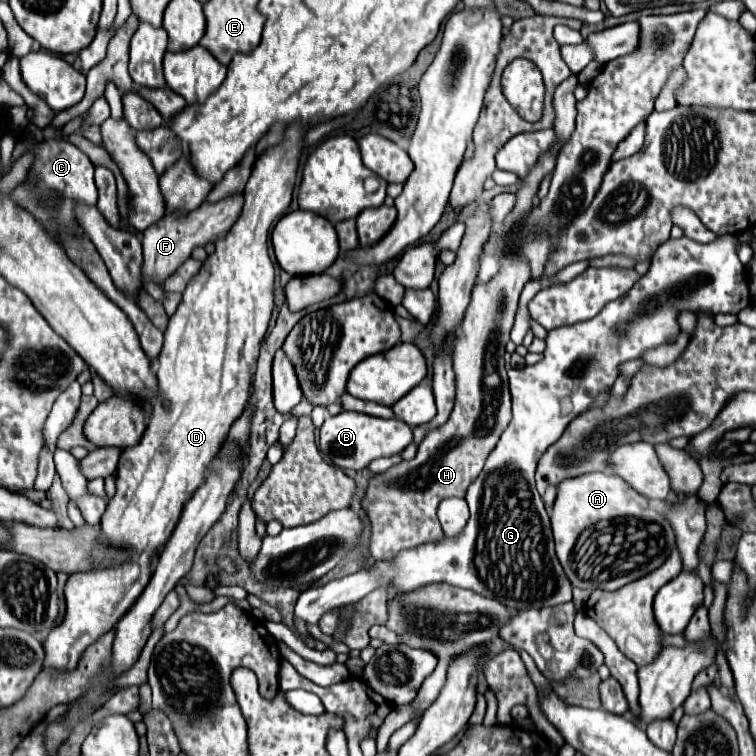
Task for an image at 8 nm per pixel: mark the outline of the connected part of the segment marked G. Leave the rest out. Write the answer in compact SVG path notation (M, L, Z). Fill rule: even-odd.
M752 232L718 236L708 244L698 244L686 236L678 240L670 238L654 252L650 270L628 294L608 302L596 318L550 330L542 362L508 370L512 420L466 492L470 518L464 530L452 538L442 536L440 542L402 550L388 562L376 560L340 580L310 586L296 602L296 616L318 624L322 614L344 604L354 604L376 588L416 590L432 582L470 588L512 610L570 602L572 586L556 558L550 518L534 484L538 458L562 436L578 414L588 410L596 394L614 384L622 362L640 358L644 350L678 338L676 314L680 310L738 314L750 304L748 274L738 260L738 246L750 244L750 240Z

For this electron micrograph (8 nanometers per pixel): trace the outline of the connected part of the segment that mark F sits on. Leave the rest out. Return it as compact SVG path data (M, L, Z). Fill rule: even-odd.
M238 194L238 198L222 198L222 202L214 202L214 206L206 206L204 202L198 210L186 214L186 218L178 218L178 214L174 214L174 218L162 218L160 222L152 224L142 238L144 248L142 278L162 284L186 258L190 258L196 246L204 246L206 242L214 242L218 236L226 234L226 230L230 230L230 226L238 220L242 204L244 196Z

